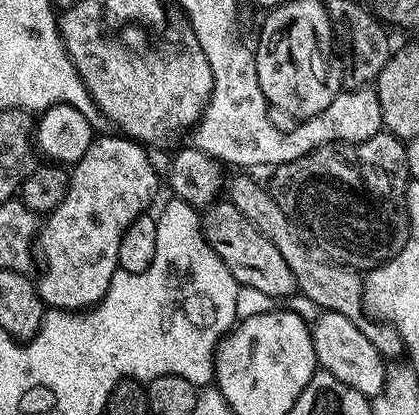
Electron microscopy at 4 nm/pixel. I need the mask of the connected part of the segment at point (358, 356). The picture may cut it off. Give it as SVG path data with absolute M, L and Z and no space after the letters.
M323 311L320 316L316 323L310 324L316 364L333 373L337 381L345 381L345 385L357 389L357 393L368 397L379 395L387 383L389 367L383 355L373 349L373 341L369 341L369 337L365 337L365 333L361 333L361 329L341 313Z

